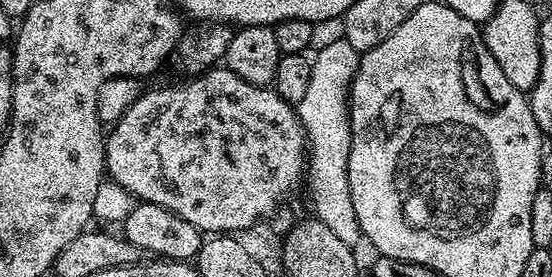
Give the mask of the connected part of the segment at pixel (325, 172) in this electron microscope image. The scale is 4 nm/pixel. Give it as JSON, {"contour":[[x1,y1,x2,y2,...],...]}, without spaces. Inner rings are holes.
{"contour":[[344,38,334,41,334,45,319,48,311,56,310,85,306,88,306,97,298,104,300,123,304,127,306,140,306,187,308,183,308,199,312,202,311,214,326,225,338,236,342,245,350,248,361,242,362,236,358,225,358,215,354,213,354,203,350,201,350,181,348,180,348,161,350,159,350,123,348,121,348,93,352,79,360,64,361,52,354,49,354,45,347,43]]}

